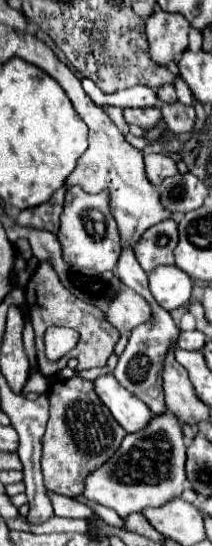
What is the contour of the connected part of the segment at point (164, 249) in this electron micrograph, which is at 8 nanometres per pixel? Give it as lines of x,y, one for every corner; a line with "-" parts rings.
163,220
143,232
139,244
135,244
137,262
145,272
155,266
173,264
173,250
177,246
177,222

